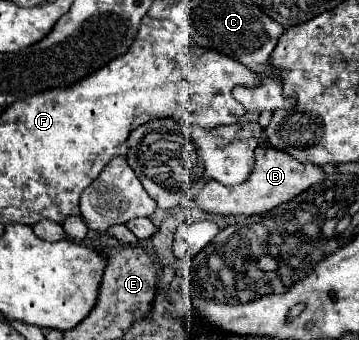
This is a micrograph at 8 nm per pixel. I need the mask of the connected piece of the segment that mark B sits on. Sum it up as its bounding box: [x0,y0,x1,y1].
[195,146,321,216]

